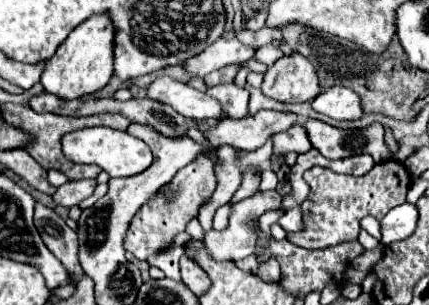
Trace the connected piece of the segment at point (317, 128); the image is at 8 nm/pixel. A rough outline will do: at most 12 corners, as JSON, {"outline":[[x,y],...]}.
{"outline":[[305,120],[311,144],[325,158],[371,154],[389,160],[383,126],[343,130]]}

